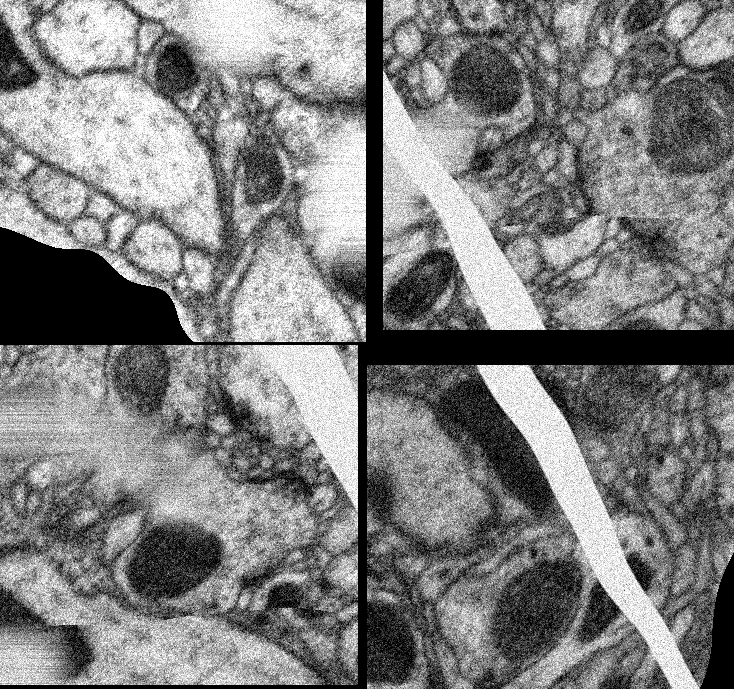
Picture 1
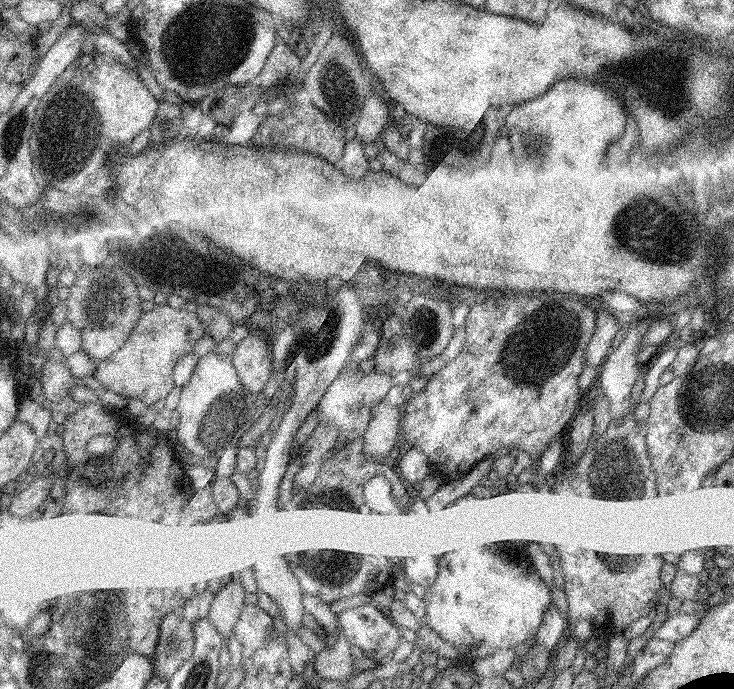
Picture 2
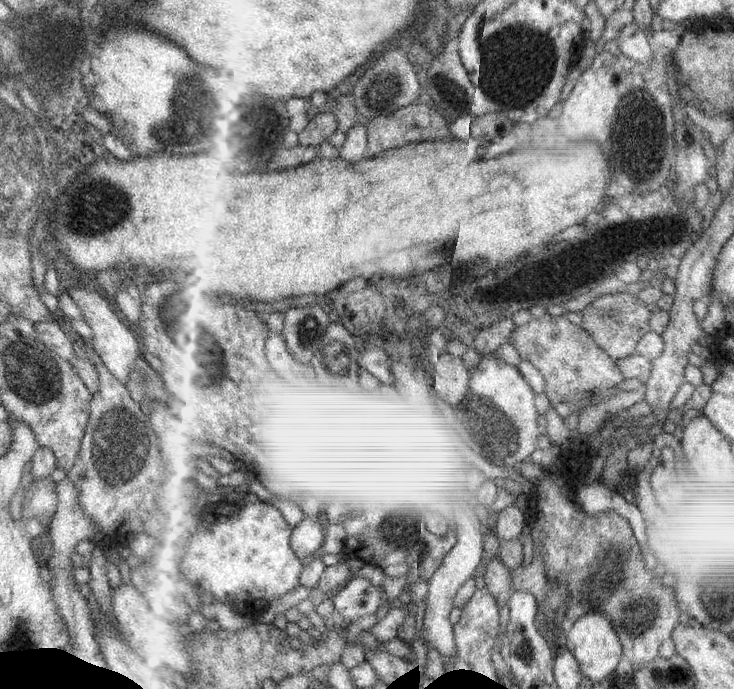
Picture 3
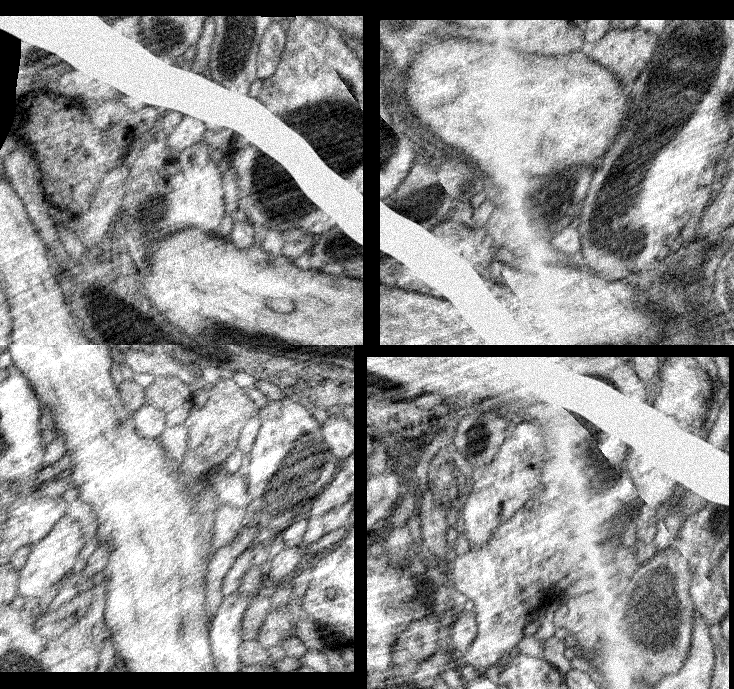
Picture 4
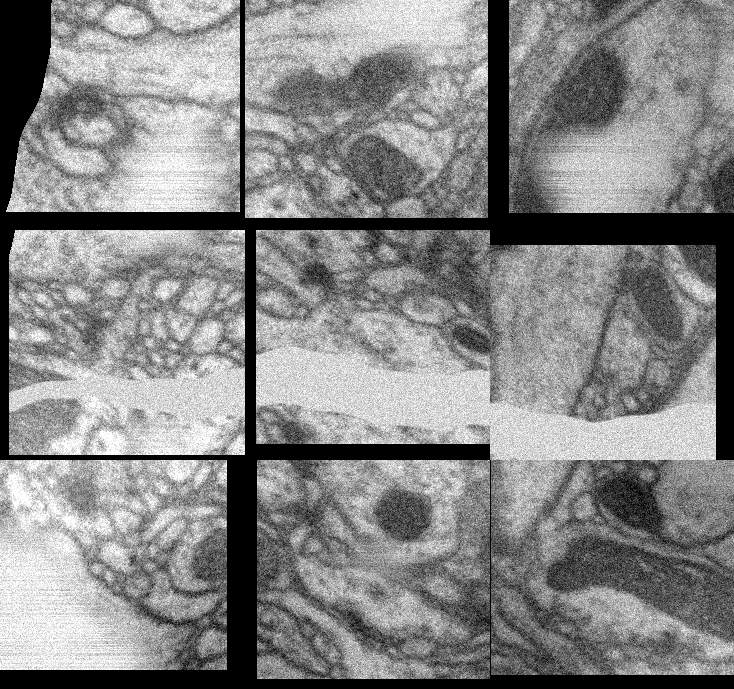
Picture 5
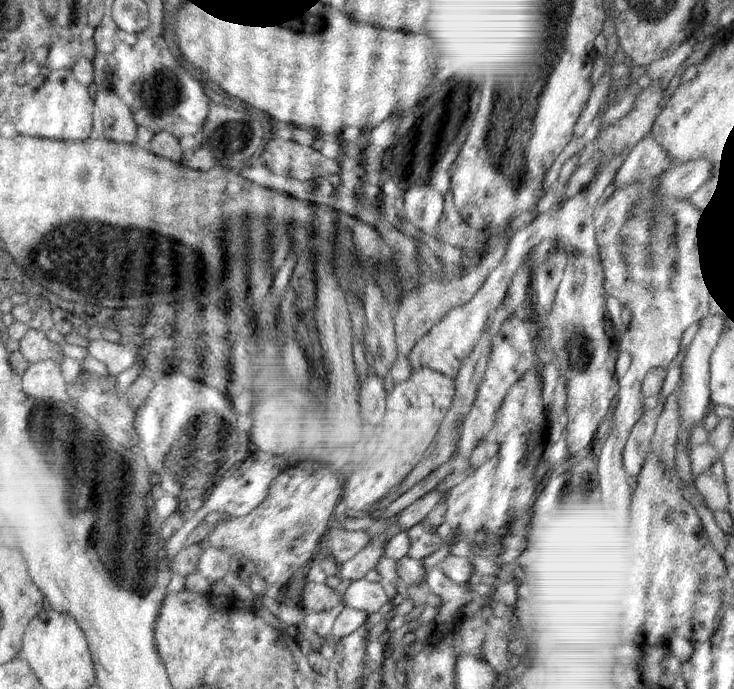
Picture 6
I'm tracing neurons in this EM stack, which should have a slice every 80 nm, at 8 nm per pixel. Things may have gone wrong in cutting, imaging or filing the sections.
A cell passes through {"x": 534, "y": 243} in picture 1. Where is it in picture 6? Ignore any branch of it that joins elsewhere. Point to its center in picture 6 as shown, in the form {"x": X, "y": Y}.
{"x": 277, "y": 428}

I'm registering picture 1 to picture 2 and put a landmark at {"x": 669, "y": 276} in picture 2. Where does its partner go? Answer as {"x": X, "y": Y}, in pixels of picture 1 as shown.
{"x": 25, "y": 599}

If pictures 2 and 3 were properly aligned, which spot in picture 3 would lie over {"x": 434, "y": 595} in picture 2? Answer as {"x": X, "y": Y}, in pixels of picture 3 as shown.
{"x": 295, "y": 561}

